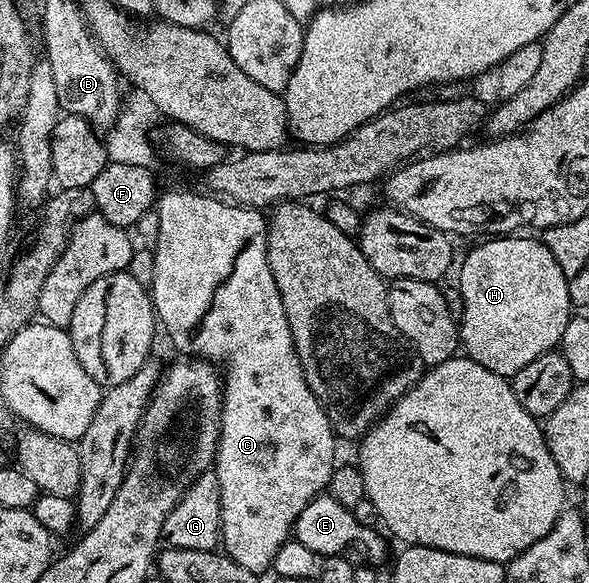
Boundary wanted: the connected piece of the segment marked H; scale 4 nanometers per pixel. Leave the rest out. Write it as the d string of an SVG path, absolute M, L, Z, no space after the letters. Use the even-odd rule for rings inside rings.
M489 237L481 243L461 263L461 280L459 286L463 293L463 317L459 320L459 343L464 354L474 359L483 369L491 369L491 373L512 377L535 361L535 357L543 357L548 351L554 350L560 344L563 337L563 329L567 329L567 321L571 317L571 304L569 302L569 290L567 289L567 277L563 277L563 269L559 269L559 261L551 257L551 249L547 249L540 238L537 239L513 239L517 237Z

